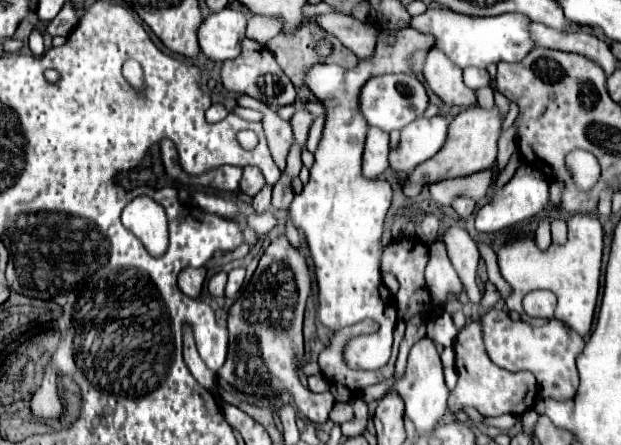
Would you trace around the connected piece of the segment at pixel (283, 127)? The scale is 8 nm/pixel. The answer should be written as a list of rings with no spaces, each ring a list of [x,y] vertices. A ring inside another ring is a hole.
[[[240,95],[236,99],[238,105],[248,105],[248,107],[254,107],[256,111],[262,113],[262,125],[264,125],[264,133],[266,133],[266,139],[268,139],[268,147],[270,147],[270,153],[272,153],[272,159],[276,161],[276,165],[280,167],[280,171],[284,171],[286,167],[286,155],[290,151],[290,145],[294,141],[292,137],[292,127],[288,121],[282,121],[270,107],[262,105],[260,101],[252,99],[252,97],[246,97],[246,95]]]

